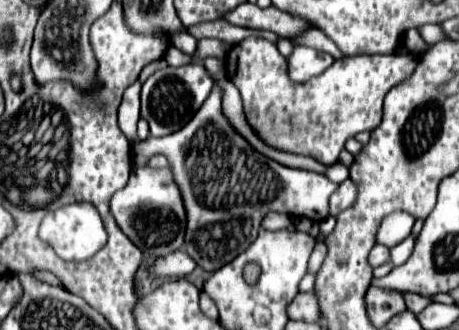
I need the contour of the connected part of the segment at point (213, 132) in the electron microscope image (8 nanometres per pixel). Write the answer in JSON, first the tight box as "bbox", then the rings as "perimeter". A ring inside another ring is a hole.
{"bbox":[153,82,339,272],"perimeter":[[[219,82],[197,116],[179,132],[153,138],[153,152],[163,152],[181,188],[187,208],[185,250],[207,272],[229,264],[257,238],[265,214],[281,212],[295,218],[321,222],[329,216],[329,196],[339,188],[325,174],[295,170],[255,152],[227,122],[221,112],[223,90]]]}

